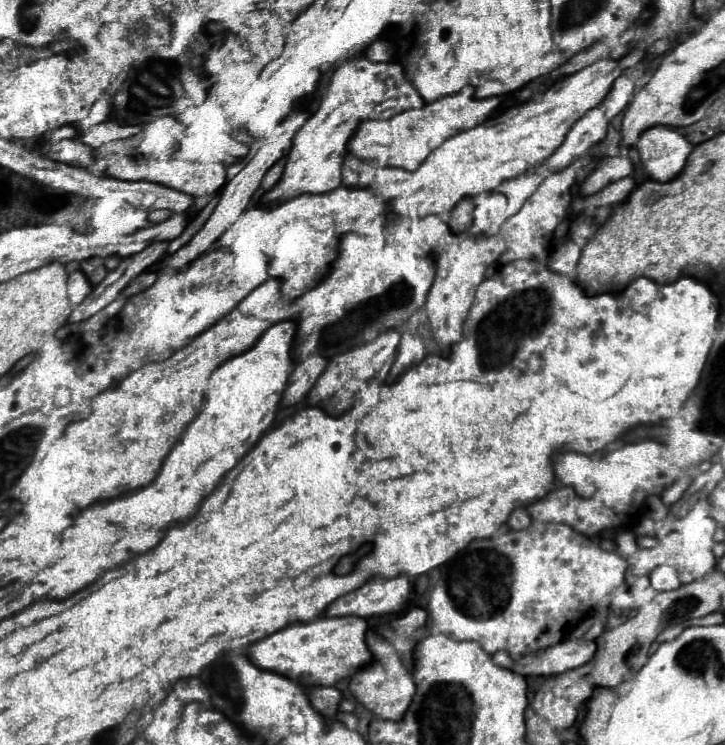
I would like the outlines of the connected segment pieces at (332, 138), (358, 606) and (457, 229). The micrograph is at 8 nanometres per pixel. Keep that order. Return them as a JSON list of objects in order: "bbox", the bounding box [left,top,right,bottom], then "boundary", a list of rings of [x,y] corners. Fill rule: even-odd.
[{"bbox":[259,57,425,207],"boundary":[[[357,57],[351,59],[349,67],[347,63],[339,67],[335,77],[339,79],[331,83],[331,87],[327,87],[319,109],[295,133],[285,171],[275,187],[265,191],[265,195],[259,199],[261,207],[277,207],[283,201],[289,201],[303,193],[319,195],[337,189],[341,185],[341,163],[347,153],[347,141],[361,121],[389,119],[407,109],[425,105],[417,89],[409,83],[403,67],[397,63],[371,63],[365,57]]]},{"bbox":[327,575,409,617],"boundary":[[[397,575],[393,579],[371,579],[363,587],[339,597],[327,609],[329,617],[355,615],[371,617],[385,613],[401,613],[409,599],[409,577]]]},{"bbox":[449,197,473,233],"boundary":[[[465,197],[463,201],[459,201],[449,217],[449,227],[453,233],[465,233],[471,225],[473,225],[473,219],[471,219],[471,213],[473,213],[473,199],[471,197]]]}]

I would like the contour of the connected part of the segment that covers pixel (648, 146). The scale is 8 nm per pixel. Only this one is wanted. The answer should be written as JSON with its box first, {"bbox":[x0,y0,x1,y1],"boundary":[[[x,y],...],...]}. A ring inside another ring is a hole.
{"bbox":[637,127,693,183],"boundary":[[[655,127],[643,133],[637,143],[647,177],[659,183],[675,179],[693,151],[693,145],[675,129]]]}

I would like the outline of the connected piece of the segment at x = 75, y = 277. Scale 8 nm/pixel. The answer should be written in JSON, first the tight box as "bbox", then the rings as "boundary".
{"bbox":[69,271,93,305],"boundary":[[[73,271],[69,275],[69,299],[73,305],[79,305],[91,293],[91,289],[93,285],[89,283],[83,271]]]}

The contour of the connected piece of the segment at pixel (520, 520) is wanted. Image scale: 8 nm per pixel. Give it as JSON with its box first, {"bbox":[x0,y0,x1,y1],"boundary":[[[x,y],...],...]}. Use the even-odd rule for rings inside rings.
{"bbox":[507,507,531,529],"boundary":[[[517,507],[517,509],[509,515],[509,519],[507,519],[507,525],[509,525],[511,529],[527,529],[529,523],[531,523],[531,519],[529,519],[529,515],[527,515],[527,511],[525,511],[523,507]]]}

